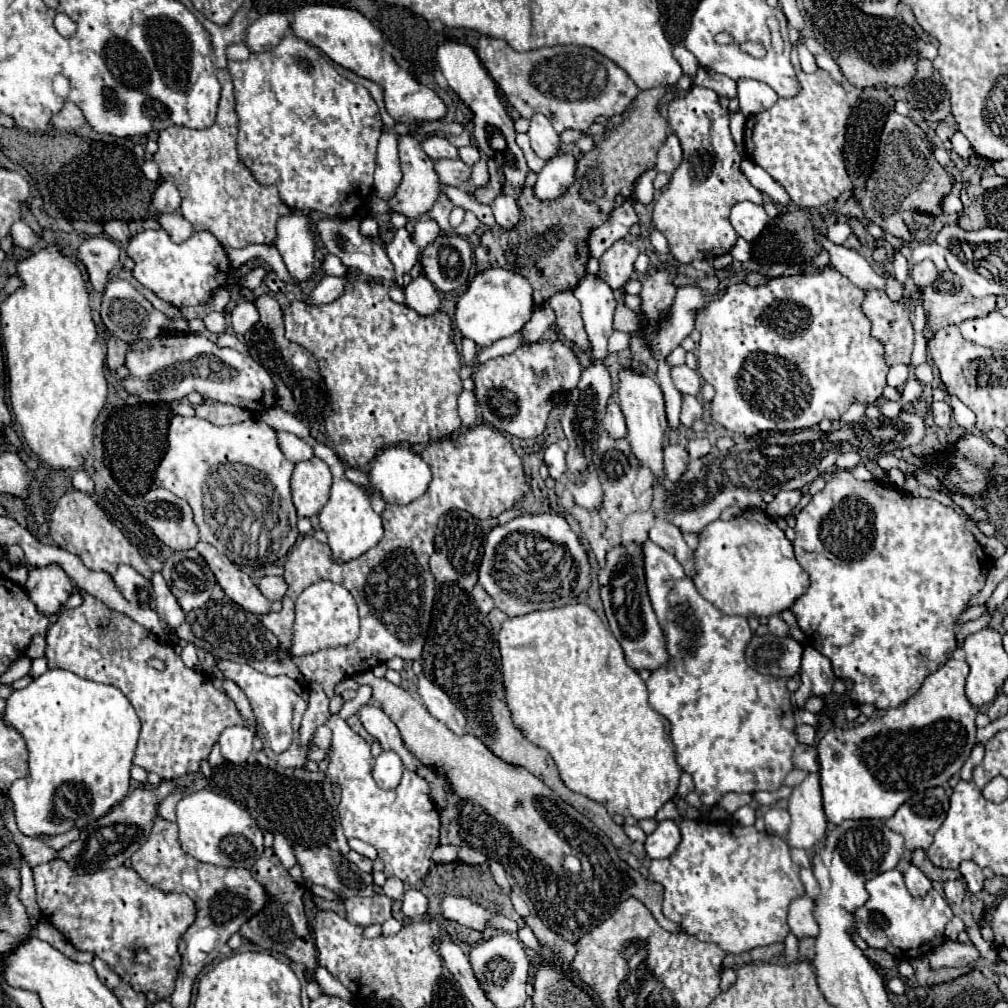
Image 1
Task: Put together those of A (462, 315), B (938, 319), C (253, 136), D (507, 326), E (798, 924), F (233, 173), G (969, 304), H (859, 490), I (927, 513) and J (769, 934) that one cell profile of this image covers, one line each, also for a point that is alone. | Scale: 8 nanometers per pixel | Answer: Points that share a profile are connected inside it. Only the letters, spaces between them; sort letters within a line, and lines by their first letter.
A D
B G
C
E
F
H I
J

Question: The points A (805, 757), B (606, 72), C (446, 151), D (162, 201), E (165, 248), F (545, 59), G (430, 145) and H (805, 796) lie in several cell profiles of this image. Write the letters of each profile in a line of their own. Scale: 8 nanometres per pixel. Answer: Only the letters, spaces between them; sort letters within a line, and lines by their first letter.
A
B F
C G
D
E
H

